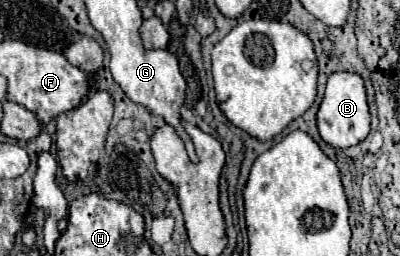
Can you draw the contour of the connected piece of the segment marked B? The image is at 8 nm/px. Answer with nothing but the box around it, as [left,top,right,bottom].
[318,71,370,147]

